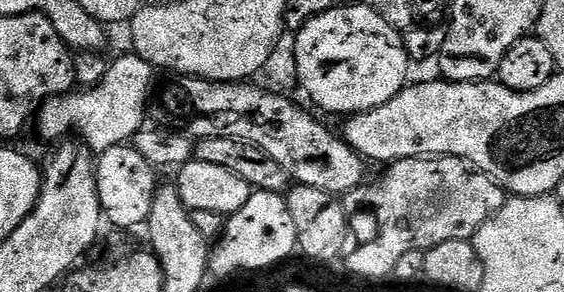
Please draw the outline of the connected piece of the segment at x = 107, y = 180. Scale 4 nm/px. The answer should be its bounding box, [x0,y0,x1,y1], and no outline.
[96,144,159,230]

